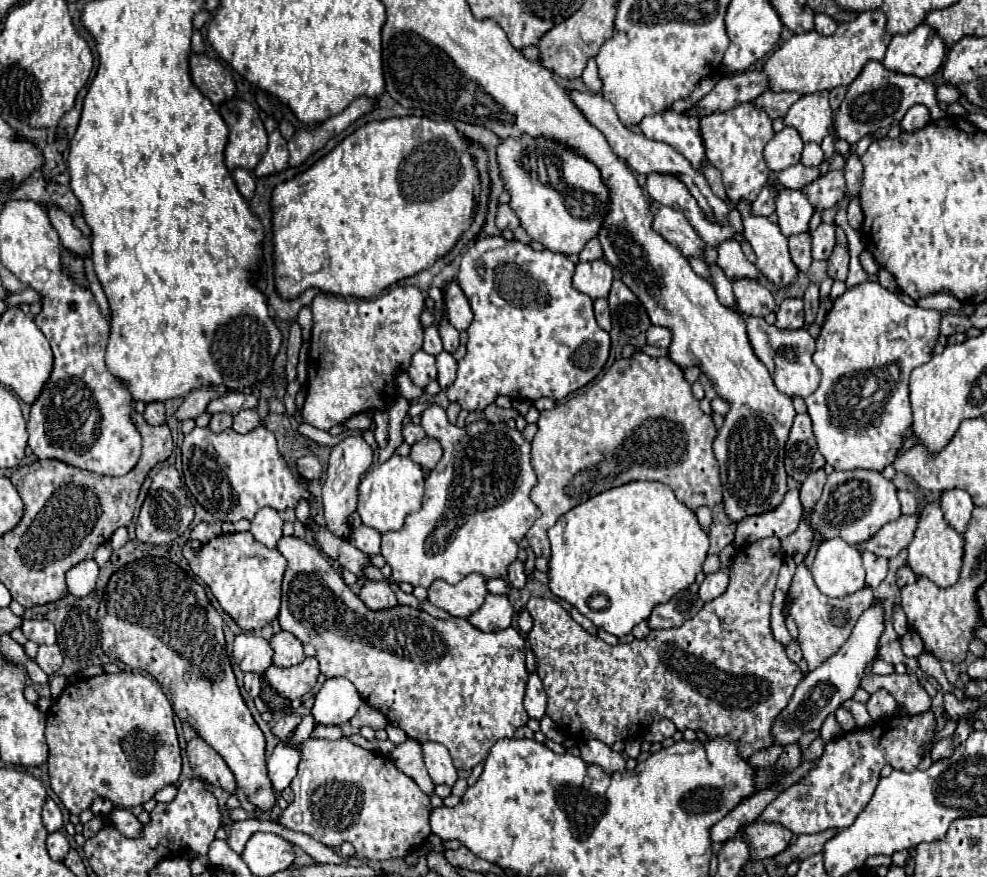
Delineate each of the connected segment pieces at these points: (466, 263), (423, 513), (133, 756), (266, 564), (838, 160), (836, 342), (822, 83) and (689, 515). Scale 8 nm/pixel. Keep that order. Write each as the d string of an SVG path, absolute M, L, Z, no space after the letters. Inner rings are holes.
M488 236L488 238L480 238L472 244L468 244L466 252L462 254L462 262L460 262L460 272L456 276L456 282L458 286L462 288L462 292L466 294L468 302L470 302L470 308L474 312L474 320L468 328L468 352L466 356L458 362L458 376L454 380L454 384L446 390L446 396L450 402L456 402L460 404L464 410L484 410L488 404L492 404L498 396L510 396L514 400L518 398L524 398L524 400L538 400L542 396L548 396L556 402L564 400L568 394L576 392L578 388L586 386L588 382L592 382L598 372L602 370L602 366L606 364L608 360L608 352L610 352L610 336L608 332L604 332L598 324L596 324L596 318L594 318L594 310L592 310L592 298L590 296L584 296L582 292L576 292L572 288L572 272L574 272L574 262L568 260L568 256L564 254L556 254L556 252L550 252L550 250L542 250L542 252L536 252L532 250L530 246L518 242L518 240L504 240L502 236Z
M430 406L422 414L422 428L426 436L440 442L444 454L434 470L426 476L426 490L422 510L408 516L400 532L388 532L382 536L382 556L392 566L394 582L408 582L412 586L428 588L434 580L458 584L468 574L482 574L484 580L506 578L508 566L518 556L518 544L526 536L528 528L540 516L540 508L530 500L530 490L536 484L536 472L530 464L530 442L506 422L490 424L486 420L466 424L464 428L450 424L446 412L440 406ZM468 438L468 444L458 444Z
M130 670L70 682L58 696L58 702L54 702L48 710L46 742L50 746L50 786L70 814L88 810L94 798L100 796L108 798L118 808L146 804L158 790L174 784L182 772L174 712L166 694L156 680Z
M236 532L210 540L198 552L186 544L184 556L192 572L210 586L224 612L228 612L242 630L262 630L278 618L280 584L286 570L286 558L278 550L266 548L254 540L250 532Z
M834 154L828 160L828 172L820 174L814 182L806 184L802 192L814 206L814 210L830 210L834 208L844 196L846 196L846 184L844 184L844 156Z
M866 280L846 290L834 302L822 324L814 352L814 362L822 370L822 382L818 390L806 398L818 450L834 470L880 472L894 460L896 450L902 446L902 436L912 424L908 378L916 366L922 366L932 358L932 350L940 336L940 318L942 314L936 310L904 304L896 294L874 280Z
M870 10L858 14L852 22L844 22L832 36L820 36L818 32L794 34L764 62L764 74L768 76L768 88L772 92L798 92L812 94L820 90L832 90L836 86L848 86L860 74L868 60L882 60L892 36L886 32L886 16L882 10Z
M634 480L610 488L578 504L558 518L548 530L548 538L552 542L550 590L576 606L598 628L618 638L630 634L638 622L646 620L656 604L668 602L676 592L686 590L702 570L710 546L710 538L702 530L696 514L674 496L670 486L648 480Z

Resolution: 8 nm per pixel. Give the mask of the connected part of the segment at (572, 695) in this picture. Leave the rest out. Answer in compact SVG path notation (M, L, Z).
M776 538L756 540L754 552L746 548L738 550L732 560L728 588L722 596L704 604L704 608L680 628L652 630L646 638L634 640L632 644L610 646L572 620L558 602L530 598L526 608L534 618L534 628L528 634L528 642L532 652L536 648L536 672L548 696L546 714L558 724L562 734L576 736L584 742L598 738L608 746L612 746L618 736L634 736L646 730L654 720L668 718L678 730L690 728L694 732L704 732L708 738L738 742L738 754L744 760L758 750L770 748L772 720L776 720L796 684L804 678L770 630L770 604L782 558L784 552L780 552L780 540Z

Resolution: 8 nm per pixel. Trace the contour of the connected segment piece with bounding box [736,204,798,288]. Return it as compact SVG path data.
M748 204L736 206L744 216L744 238L756 254L756 268L776 286L790 286L798 278L798 268L788 254L788 238L764 216L752 216Z

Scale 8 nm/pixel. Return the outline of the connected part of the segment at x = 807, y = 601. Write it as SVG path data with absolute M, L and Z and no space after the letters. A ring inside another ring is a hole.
M798 564L786 596L792 600L788 606L788 614L800 630L798 642L800 642L804 660L808 662L810 670L816 670L824 660L828 660L830 656L836 654L836 650L840 650L840 646L848 640L848 636L850 636L856 620L860 618L860 614L874 604L874 594L872 594L872 588L868 588L868 586L864 586L862 590L848 594L844 598L824 596L816 588L810 570L804 564Z

